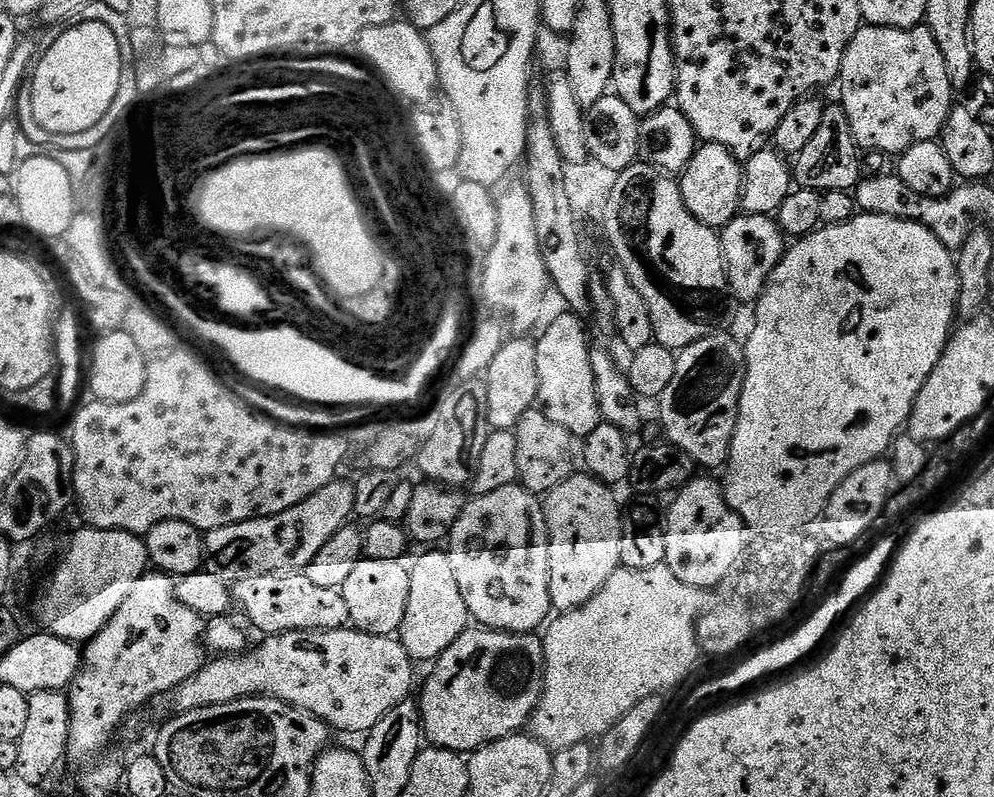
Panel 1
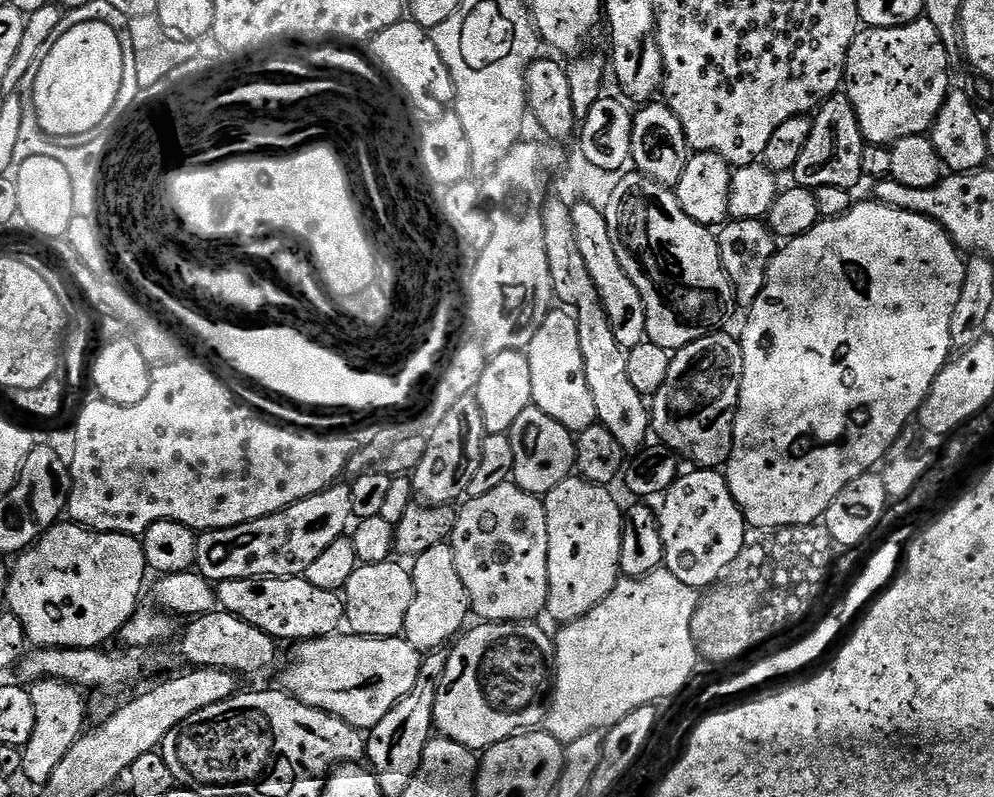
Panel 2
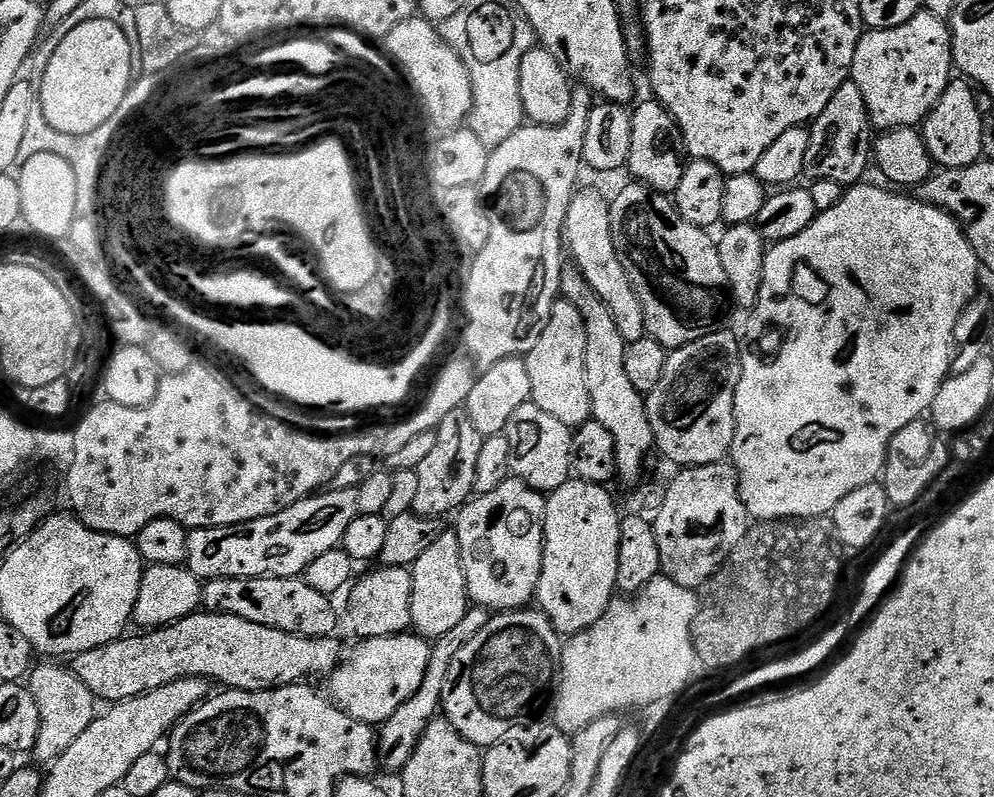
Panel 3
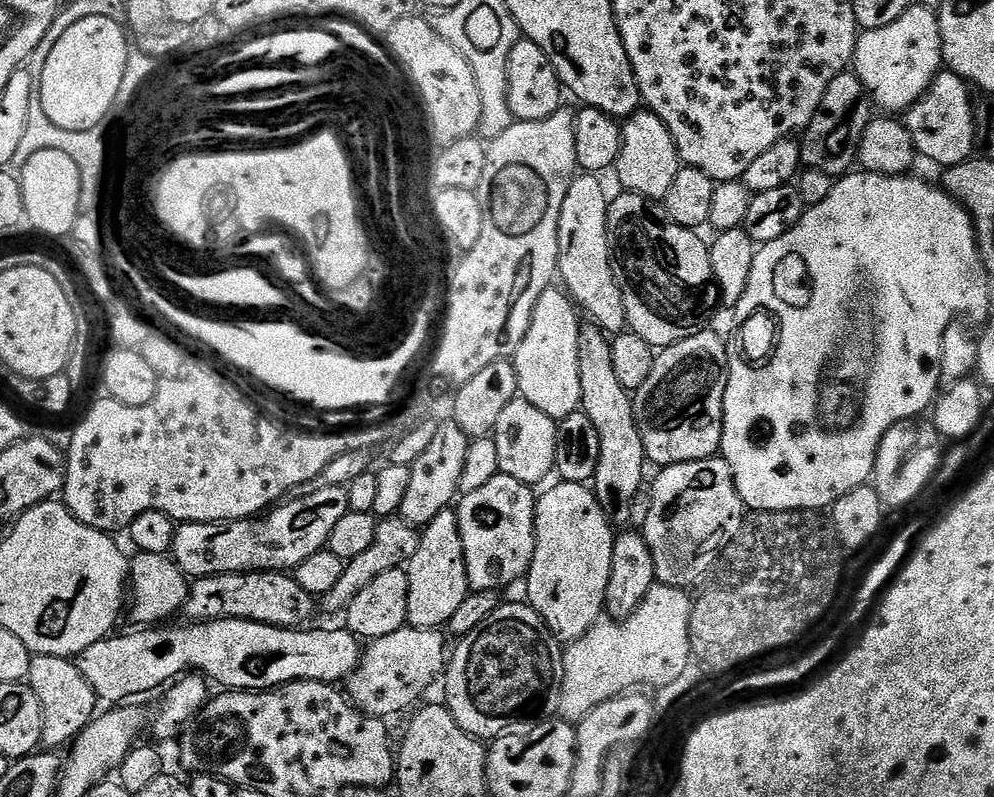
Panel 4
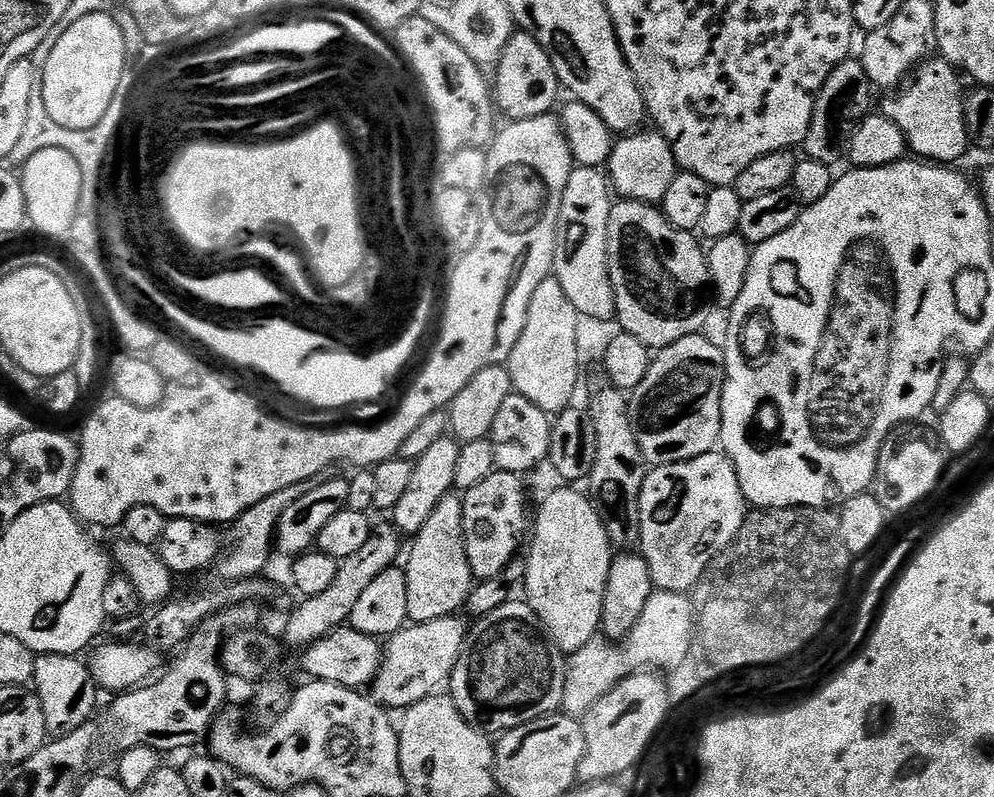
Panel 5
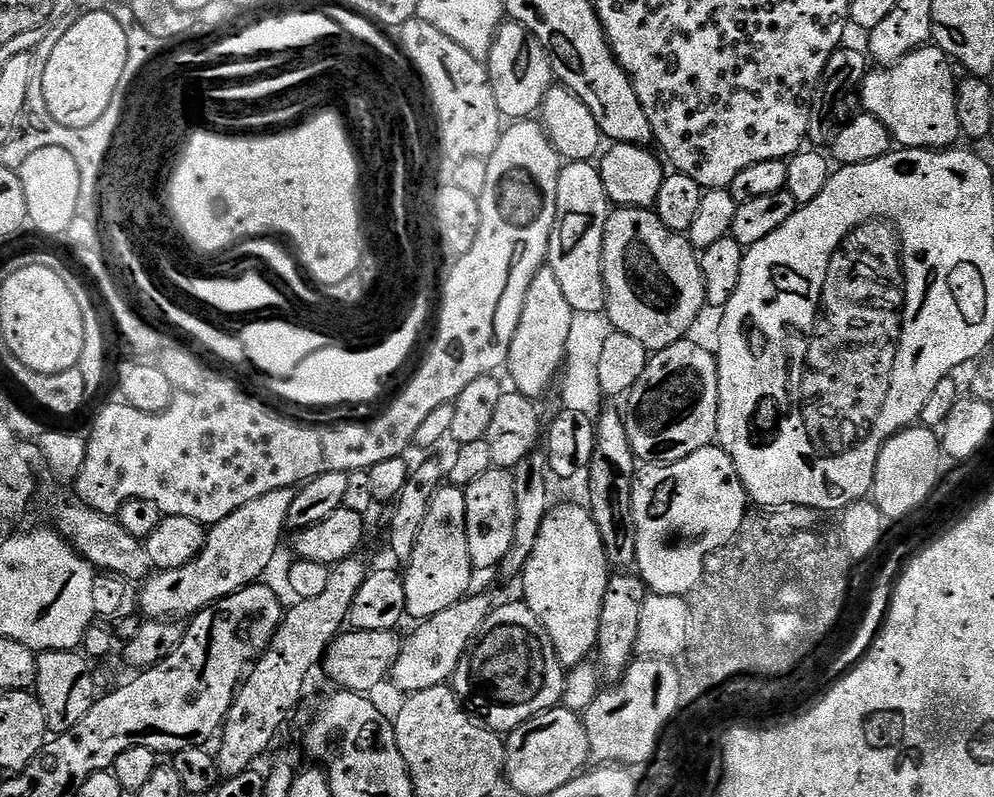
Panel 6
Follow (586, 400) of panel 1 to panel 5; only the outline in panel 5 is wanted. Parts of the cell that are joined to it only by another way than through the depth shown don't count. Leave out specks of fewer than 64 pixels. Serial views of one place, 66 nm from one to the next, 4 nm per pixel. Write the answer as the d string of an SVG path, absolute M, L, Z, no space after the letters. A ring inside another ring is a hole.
M546 279L534 290L522 338L518 338L506 361L515 395L530 398L534 406L549 414L559 414L573 403L572 395L580 380L580 323L580 313L574 310L556 279Z

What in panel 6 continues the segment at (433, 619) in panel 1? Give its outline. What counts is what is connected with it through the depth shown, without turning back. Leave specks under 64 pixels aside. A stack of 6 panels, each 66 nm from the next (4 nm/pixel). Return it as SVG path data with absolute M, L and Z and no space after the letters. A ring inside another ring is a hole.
M442 486L426 510L426 522L418 530L414 554L406 561L402 575L406 586L406 613L413 621L423 622L450 610L459 600L473 591L472 559L466 542L466 494L455 486Z

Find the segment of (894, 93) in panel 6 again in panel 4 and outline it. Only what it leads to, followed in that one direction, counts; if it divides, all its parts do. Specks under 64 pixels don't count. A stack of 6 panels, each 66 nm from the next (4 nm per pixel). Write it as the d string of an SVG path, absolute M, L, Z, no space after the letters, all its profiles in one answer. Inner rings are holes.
M941 70L931 86L924 91L922 99L908 109L902 123L908 128L917 153L923 159L925 156L930 163L941 164L944 170L973 159L976 143L972 117L974 99L971 94L969 85L957 72Z

